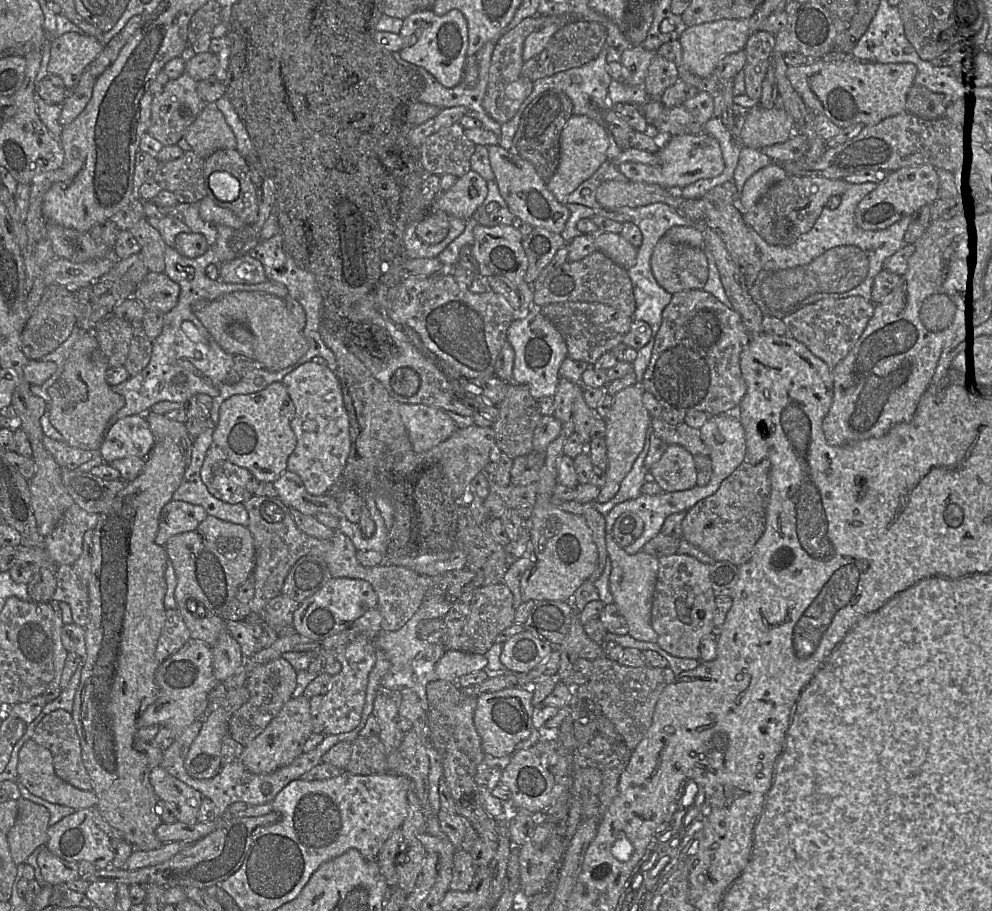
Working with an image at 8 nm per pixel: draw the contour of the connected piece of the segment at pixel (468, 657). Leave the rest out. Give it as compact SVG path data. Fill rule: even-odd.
M447 650L435 665L438 680L457 683L466 674L484 670L488 660L485 655Z

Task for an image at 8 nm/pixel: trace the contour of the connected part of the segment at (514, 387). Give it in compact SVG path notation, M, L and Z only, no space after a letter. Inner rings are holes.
M506 382L505 398L496 405L498 416L493 423L495 444L512 459L527 456L533 451L533 434L541 420L539 401L529 393L528 387Z

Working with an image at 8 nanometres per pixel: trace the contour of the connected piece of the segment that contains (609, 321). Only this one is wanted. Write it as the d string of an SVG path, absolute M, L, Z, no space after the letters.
M560 302L538 309L562 335L567 347L567 357L588 364L595 364L604 353L620 344L633 321L632 316L602 303Z

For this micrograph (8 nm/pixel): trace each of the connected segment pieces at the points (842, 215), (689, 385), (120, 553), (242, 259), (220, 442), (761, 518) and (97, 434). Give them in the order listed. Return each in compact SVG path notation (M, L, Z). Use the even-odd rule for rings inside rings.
M872 182L849 184L848 189L841 195L839 206L835 209L825 206L811 230L802 234L790 245L769 244L756 230L749 228L758 248L759 258L757 263L744 268L743 273L748 291L763 315L782 319L803 306L824 298L842 299L849 296L861 296L871 301L874 278L884 269L886 259L904 245L904 234L911 221L911 216L907 216L882 230L864 230L856 224L854 213L858 203L873 191L876 185Z
M704 289L676 292L662 312L662 323L656 335L650 363L641 387L651 393L664 410L703 411L710 416L732 413L738 417L738 406L746 393L741 373L740 355L751 339L740 314Z
M170 437L157 440L145 457L139 476L128 482L111 506L98 515L97 525L93 530L93 557L88 584L86 660L71 713L80 739L82 760L92 781L92 791L97 796L97 809L112 827L123 833L127 842L135 849L143 851L158 849L163 844L155 835L156 828L163 822L159 816L159 799L149 776L155 767L160 766L164 751L151 741L136 738L138 719L159 696L155 672L160 662L155 651L166 619L164 597L167 589L165 571L168 555L165 547L157 545L155 539L161 511L172 500L186 468L180 448Z
M250 255L238 256L220 264L218 279L231 284L258 284L268 280L262 263Z
M282 382L265 389L226 399L219 412L212 439L235 465L249 470L258 482L275 482L287 470L289 456L297 445L291 422L295 406Z
M764 459L754 465L744 461L722 481L714 494L700 500L687 511L682 521L682 538L705 552L715 561L728 561L736 566L740 566L750 559L754 545L764 533L769 495L769 459Z
M80 329L80 338L73 345L60 377L48 389L51 397L50 422L72 447L99 450L108 423L125 405L125 398L114 392L105 378L109 368L94 332Z

